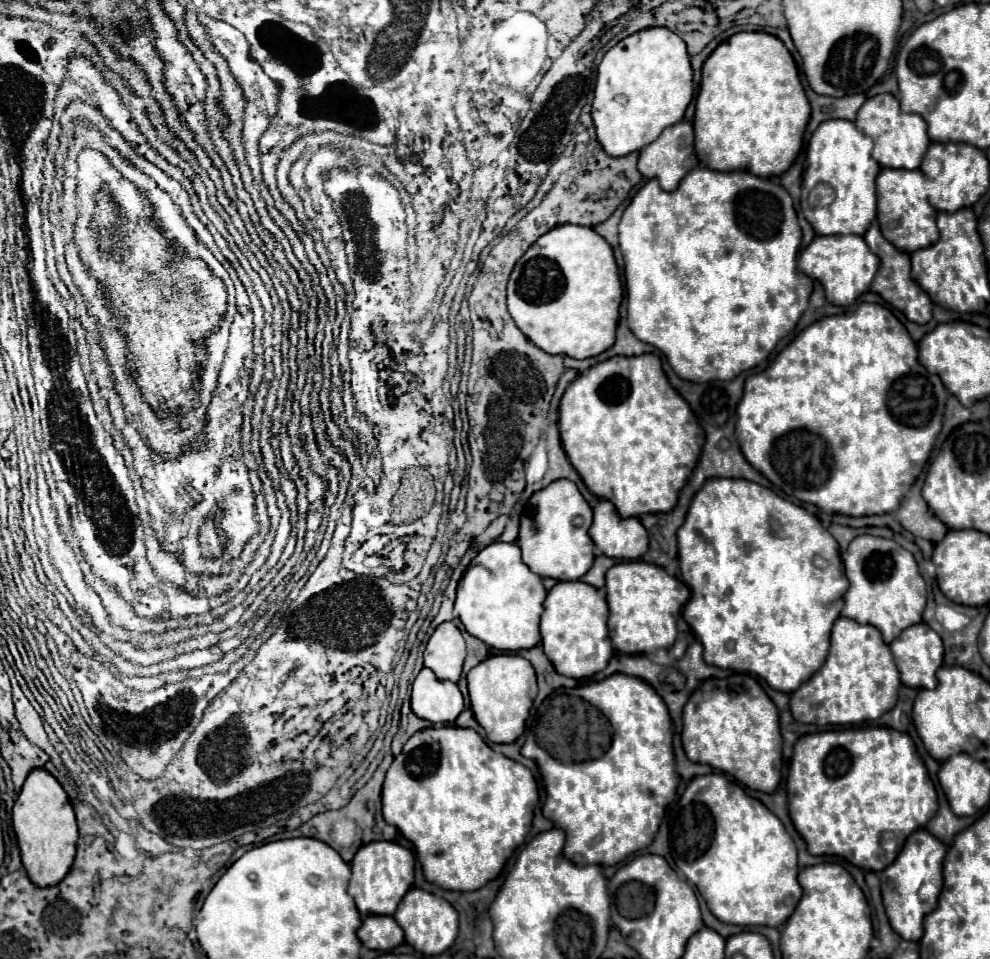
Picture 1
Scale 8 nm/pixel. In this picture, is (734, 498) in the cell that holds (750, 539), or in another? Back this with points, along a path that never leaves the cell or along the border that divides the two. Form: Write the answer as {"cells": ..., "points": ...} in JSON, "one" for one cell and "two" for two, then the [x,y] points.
{"cells":"one","points":[[741,520]]}

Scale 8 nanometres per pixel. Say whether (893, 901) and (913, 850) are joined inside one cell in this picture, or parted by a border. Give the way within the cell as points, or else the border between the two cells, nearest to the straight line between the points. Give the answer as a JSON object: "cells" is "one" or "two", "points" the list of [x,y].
{"cells":"one","points":[[893,896],[906,877],[906,866]]}

